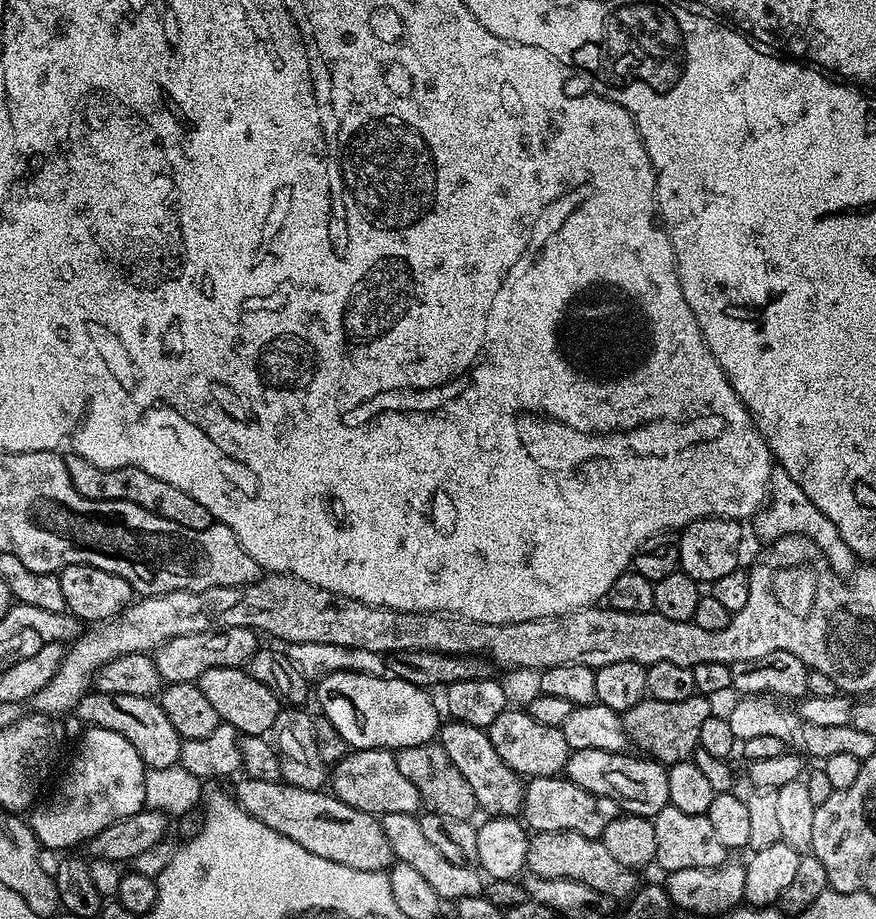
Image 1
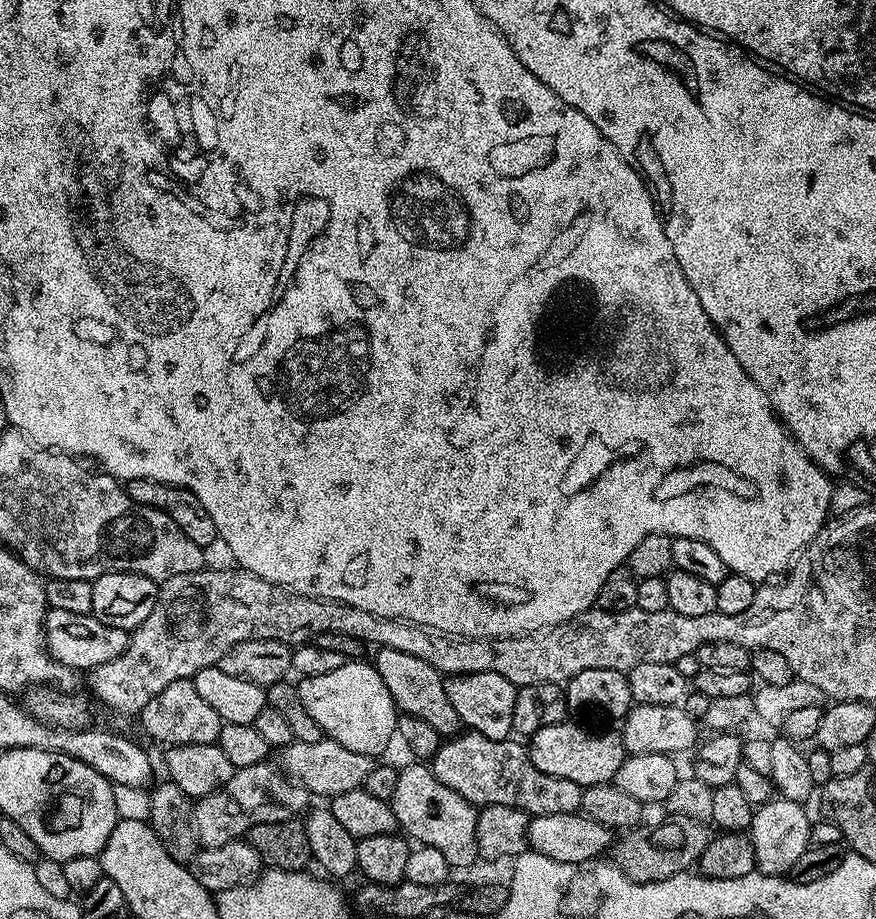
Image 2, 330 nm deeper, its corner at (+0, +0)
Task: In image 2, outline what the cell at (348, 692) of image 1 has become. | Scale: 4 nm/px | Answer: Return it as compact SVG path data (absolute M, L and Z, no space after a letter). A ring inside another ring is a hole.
M352 658L331 674L303 677L296 689L302 706L322 726L327 739L346 746L346 750L358 750L358 754L376 758L379 752L387 750L392 736L394 740L397 735L398 709L394 698L390 698L390 690L386 690L386 682L382 682L382 674L371 663L364 662Z

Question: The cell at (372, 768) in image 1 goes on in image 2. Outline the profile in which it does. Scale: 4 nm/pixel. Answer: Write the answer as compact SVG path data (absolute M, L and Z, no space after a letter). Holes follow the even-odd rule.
M411 763L399 769L398 786L394 786L394 794L390 801L399 831L417 845L434 846L434 850L441 852L453 869L470 867L475 860L478 860L477 805L466 802L466 798L462 798L458 790L450 790L450 786L442 786L442 782L434 778L427 763Z

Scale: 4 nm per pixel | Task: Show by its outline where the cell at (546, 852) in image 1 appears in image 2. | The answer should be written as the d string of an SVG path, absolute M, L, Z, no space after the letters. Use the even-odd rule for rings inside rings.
M669 815L668 820L653 828L637 826L625 831L610 849L611 859L629 880L639 884L653 884L668 877L683 875L700 860L712 839L712 833L703 821L686 818L685 815Z

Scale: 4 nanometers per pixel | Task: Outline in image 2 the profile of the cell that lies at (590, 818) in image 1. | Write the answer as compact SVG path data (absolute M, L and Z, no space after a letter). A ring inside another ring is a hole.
M471 730L445 739L432 756L430 767L434 778L450 790L458 790L466 802L483 806L514 806L527 812L529 817L542 814L570 814L580 811L584 789L570 778L554 778L554 774L542 774L532 764L527 747L519 739L495 740Z

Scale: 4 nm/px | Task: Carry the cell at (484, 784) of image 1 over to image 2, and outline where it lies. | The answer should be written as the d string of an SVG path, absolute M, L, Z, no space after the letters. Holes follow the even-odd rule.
M380 648L377 651L374 666L378 674L382 674L382 682L386 682L386 690L390 690L390 698L394 698L397 709L403 715L417 716L422 722L434 726L442 738L451 738L461 731L458 710L446 698L445 677L430 662L422 662L422 658L414 658L414 654L406 654L403 650Z

